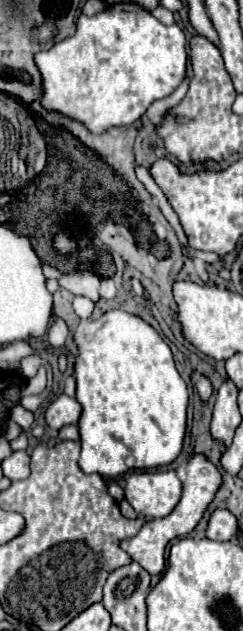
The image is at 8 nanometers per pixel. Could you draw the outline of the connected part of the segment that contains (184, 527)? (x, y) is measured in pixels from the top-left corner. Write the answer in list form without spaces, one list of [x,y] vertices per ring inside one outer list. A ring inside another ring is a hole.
[[[194,455],[188,459],[188,477],[186,483],[182,485],[182,499],[178,501],[178,505],[174,507],[174,511],[168,517],[162,519],[154,519],[154,521],[146,521],[142,525],[142,529],[134,535],[128,537],[124,541],[120,541],[120,547],[136,561],[140,563],[150,575],[160,575],[164,571],[164,549],[166,545],[176,539],[176,537],[184,537],[194,531],[194,527],[198,525],[198,521],[202,519],[206,507],[210,505],[216,489],[220,487],[220,469],[216,465],[212,465],[204,455]]]

